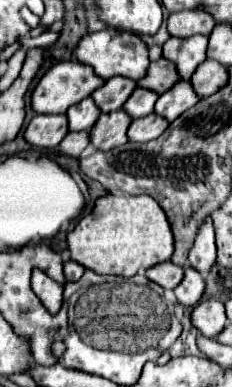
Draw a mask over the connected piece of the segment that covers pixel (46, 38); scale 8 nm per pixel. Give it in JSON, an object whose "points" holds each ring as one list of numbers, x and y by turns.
{"points":[[42,33,42,35,38,35,38,37,26,35,26,37,22,37,20,41,22,41,26,47,46,47,46,45,50,45,50,43,56,43,56,39,58,39,58,33]]}

